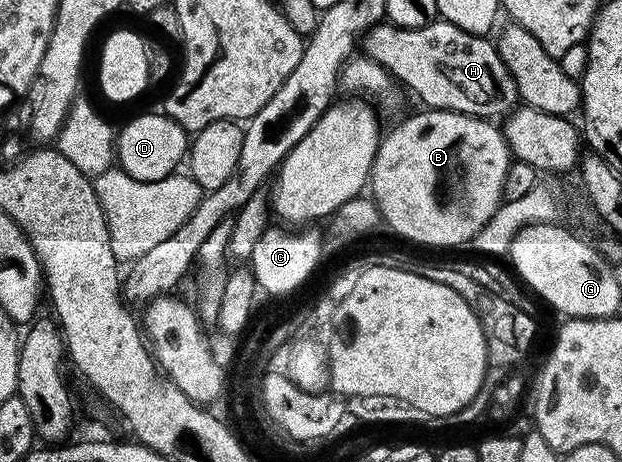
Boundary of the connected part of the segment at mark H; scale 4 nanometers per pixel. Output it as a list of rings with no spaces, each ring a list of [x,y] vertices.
[[[385,20],[369,27],[362,38],[362,50],[367,57],[385,66],[401,87],[409,86],[424,101],[423,105],[433,110],[453,110],[459,114],[473,114],[475,118],[492,120],[497,117],[495,114],[507,115],[518,105],[514,76],[510,76],[510,68],[502,64],[495,41],[466,32],[449,22],[437,20],[422,28],[402,28]]]

